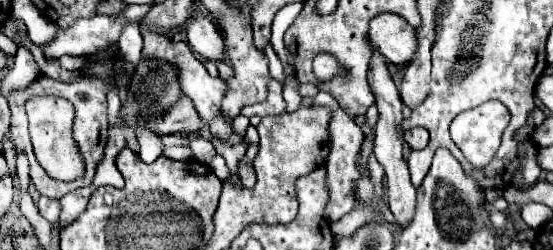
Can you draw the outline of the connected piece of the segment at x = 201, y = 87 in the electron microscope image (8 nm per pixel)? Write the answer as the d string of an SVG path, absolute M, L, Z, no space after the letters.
M144 28L144 56L148 60L166 60L168 64L174 64L174 68L178 68L178 78L180 78L180 88L182 92L194 102L194 108L198 110L200 118L210 122L214 112L220 110L220 100L226 92L226 84L222 82L222 78L212 78L204 64L200 60L196 60L192 48L186 42L174 42L162 34L150 32L148 28Z

